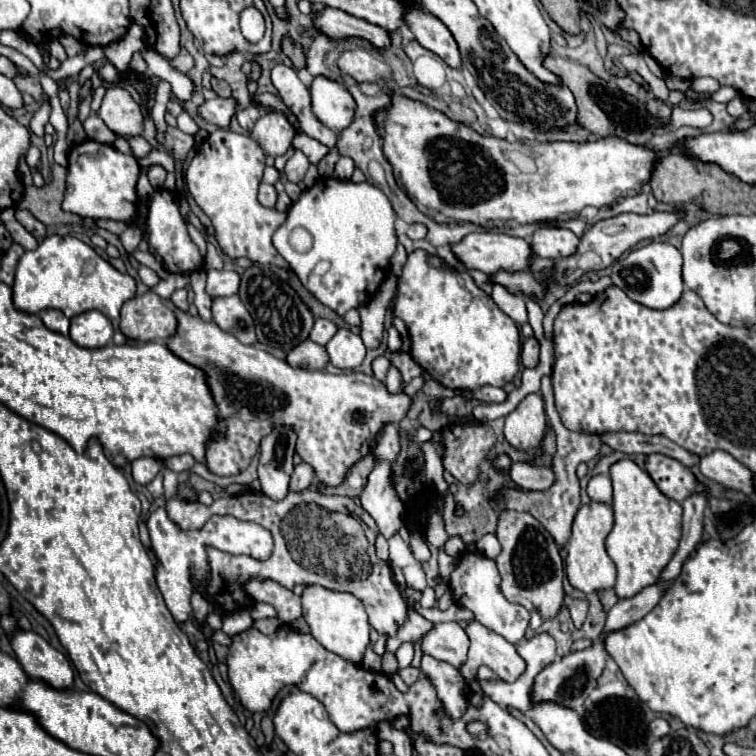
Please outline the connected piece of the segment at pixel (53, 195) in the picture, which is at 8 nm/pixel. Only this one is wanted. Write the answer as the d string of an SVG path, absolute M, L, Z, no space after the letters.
M53 163L51 183L47 183L41 189L37 189L33 185L25 187L25 197L17 207L31 211L45 225L81 223L81 219L77 215L65 213L61 209L61 201L63 201L63 195L65 195L65 177L67 177L67 169Z

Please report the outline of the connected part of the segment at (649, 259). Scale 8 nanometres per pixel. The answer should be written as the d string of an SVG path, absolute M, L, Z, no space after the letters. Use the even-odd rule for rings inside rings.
M651 243L633 249L625 259L617 259L611 267L613 285L625 291L625 295L649 309L669 309L683 293L683 255L671 243Z

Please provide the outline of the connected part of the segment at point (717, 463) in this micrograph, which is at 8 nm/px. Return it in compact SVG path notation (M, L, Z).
M713 451L699 457L699 469L707 479L723 487L753 495L753 473L725 451Z

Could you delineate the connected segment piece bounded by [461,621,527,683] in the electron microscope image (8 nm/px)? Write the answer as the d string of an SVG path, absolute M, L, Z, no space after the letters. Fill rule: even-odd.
M473 621L465 631L471 639L469 657L461 669L465 679L475 677L475 673L481 665L487 665L489 669L493 669L495 675L507 683L517 681L525 673L527 665L519 657L513 643L509 643L501 635L489 631L487 627L483 627L477 621Z

